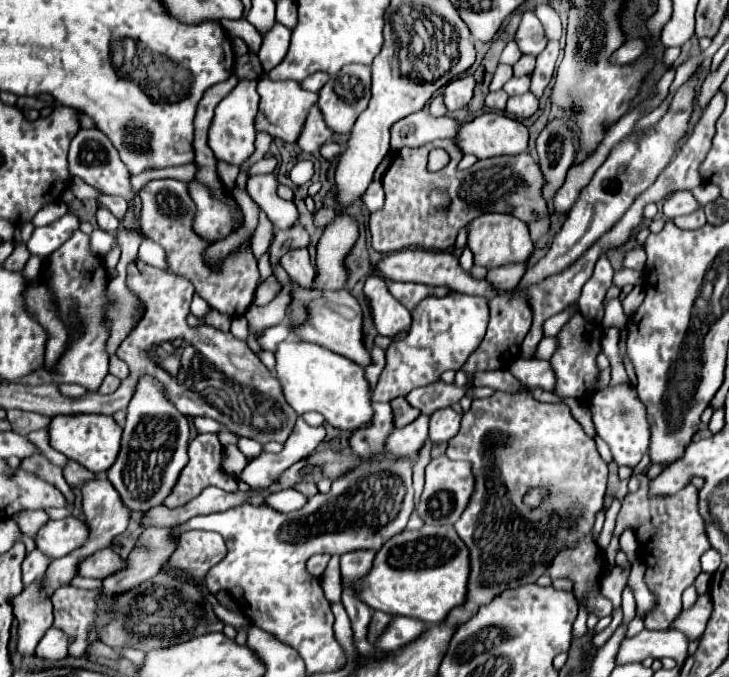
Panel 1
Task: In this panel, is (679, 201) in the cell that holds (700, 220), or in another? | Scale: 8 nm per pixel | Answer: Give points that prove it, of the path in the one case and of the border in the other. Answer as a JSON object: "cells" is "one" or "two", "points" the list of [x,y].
{"cells":"two","points":[[673,220],[678,216],[691,214],[692,212],[695,212],[699,207]]}

